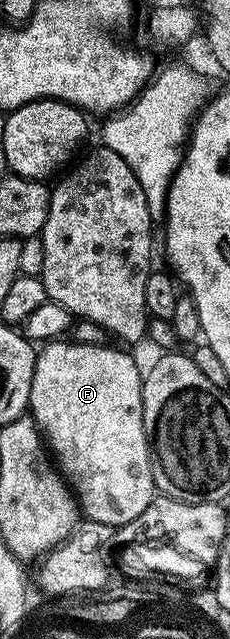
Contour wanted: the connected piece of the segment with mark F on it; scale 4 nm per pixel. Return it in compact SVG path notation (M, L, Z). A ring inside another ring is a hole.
M53 340L47 341L45 345L37 351L34 360L34 375L32 376L32 388L30 389L30 404L28 407L29 417L34 419L38 429L56 463L61 475L66 479L69 487L74 492L74 497L78 500L78 509L91 522L99 522L111 528L117 528L134 522L144 508L156 496L156 487L150 460L152 457L152 447L144 436L144 420L142 419L142 379L143 371L138 371L138 366L134 363L134 358L130 354L125 354L122 350L113 350L110 344L103 346L89 346L87 343L78 343L73 340Z

